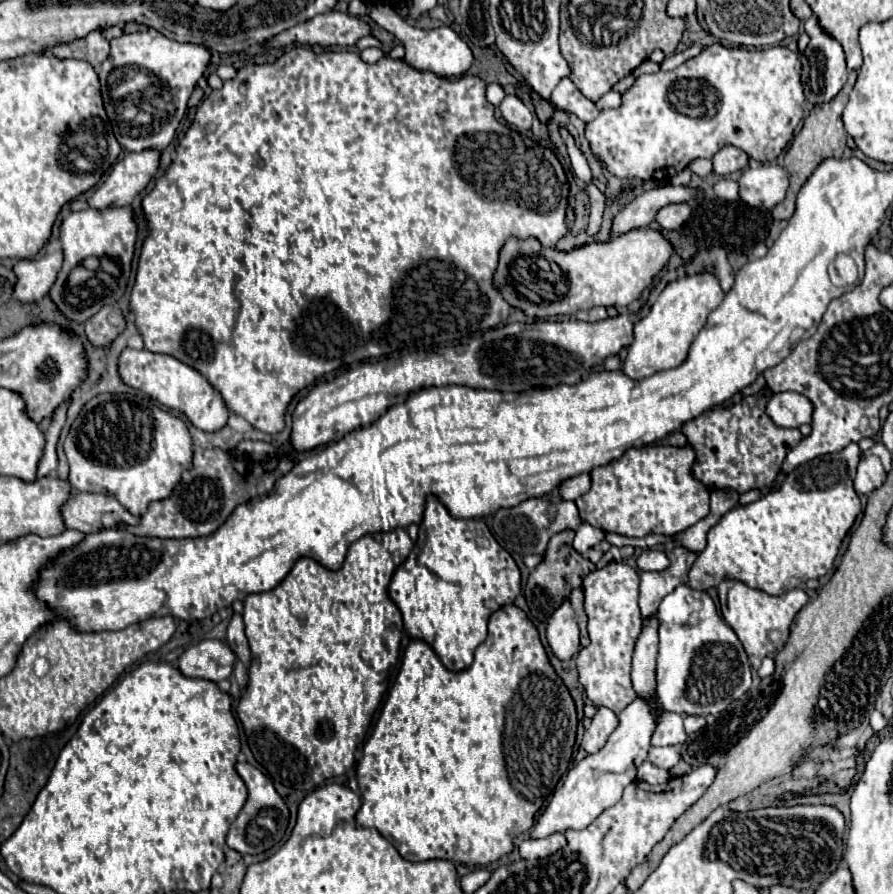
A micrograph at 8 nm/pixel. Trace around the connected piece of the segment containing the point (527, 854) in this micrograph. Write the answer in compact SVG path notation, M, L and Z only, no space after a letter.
M551 834L541 840L527 838L527 840L519 842L519 854L523 860L539 860L539 858L547 858L547 856L555 854L565 844L567 844L567 840L563 834Z

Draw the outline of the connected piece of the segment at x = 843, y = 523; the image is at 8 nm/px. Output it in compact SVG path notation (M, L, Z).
M849 444L841 452L819 456L791 472L781 488L771 490L749 506L737 506L727 512L715 528L707 534L707 546L697 554L697 560L689 572L689 586L695 590L709 590L723 578L741 580L751 588L765 590L769 594L783 594L791 588L801 588L809 578L825 576L839 552L839 546L861 512L859 496L853 490L853 478L859 464L861 450L857 444Z

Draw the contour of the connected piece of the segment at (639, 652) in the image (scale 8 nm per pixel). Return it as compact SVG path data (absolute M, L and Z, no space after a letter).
M651 620L651 624L643 624L643 632L635 644L633 654L633 688L637 696L643 700L643 694L655 694L655 660L657 660L657 620Z

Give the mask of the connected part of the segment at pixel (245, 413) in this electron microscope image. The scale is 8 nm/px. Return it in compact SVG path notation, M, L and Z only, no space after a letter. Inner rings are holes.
M293 46L289 52L285 52L277 62L273 64L249 64L243 66L235 78L223 82L223 86L219 90L213 90L199 106L193 118L193 124L189 126L189 130L185 132L185 138L179 142L177 146L177 154L171 162L171 166L167 168L167 172L155 180L153 190L141 200L141 208L143 214L147 218L147 226L149 226L149 236L145 238L143 246L141 246L141 254L139 254L139 264L137 264L137 278L131 290L131 298L129 298L129 306L131 312L135 314L135 326L145 342L145 348L151 352L159 352L159 354L169 354L177 360L181 360L183 364L195 368L197 372L201 372L207 382L221 394L225 406L229 412L245 418L253 428L267 432L267 434L275 434L283 430L283 416L285 410L291 402L291 398L305 386L313 384L317 378L321 378L327 372L333 372L341 366L353 364L353 362L363 362L363 358L375 358L375 356L387 356L387 354L407 354L407 352L421 352L425 348L433 348L445 342L465 342L475 334L485 332L487 328L495 328L499 322L503 322L509 316L511 306L503 300L503 296L499 296L499 292L495 292L491 280L493 280L493 272L495 272L495 264L497 264L497 256L499 256L499 248L503 246L503 242L509 236L517 236L517 238L529 238L529 236L537 236L541 244L547 246L555 246L559 242L559 238L563 238L569 230L565 226L565 210L567 210L567 196L569 196L569 182L565 176L565 170L561 166L561 162L557 160L557 156L549 150L539 146L537 142L531 142L529 148L523 142L523 136L503 124L499 124L495 120L493 114L493 104L487 102L485 98L485 88L487 84L477 78L477 76L461 76L457 80L449 80L449 78L439 78L431 72L419 72L415 68L411 68L407 62L403 60L395 60L395 58L381 58L375 64L365 64L357 52L321 52L315 54L313 50L307 47Z

